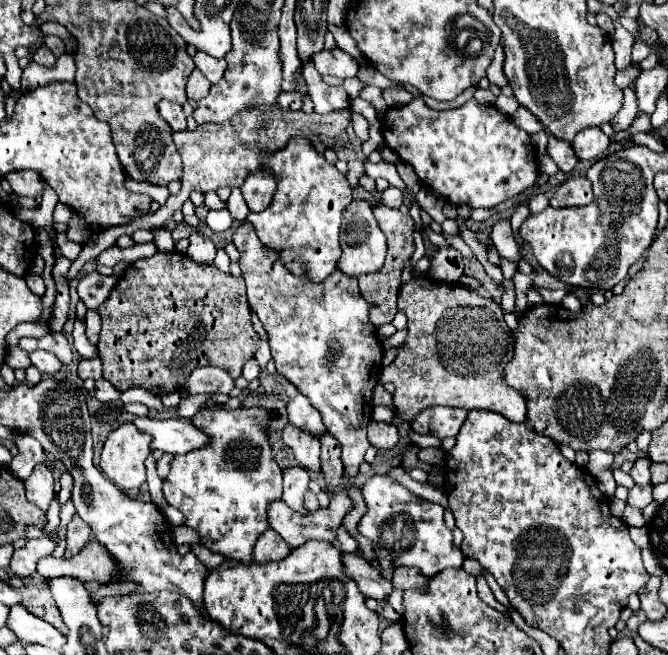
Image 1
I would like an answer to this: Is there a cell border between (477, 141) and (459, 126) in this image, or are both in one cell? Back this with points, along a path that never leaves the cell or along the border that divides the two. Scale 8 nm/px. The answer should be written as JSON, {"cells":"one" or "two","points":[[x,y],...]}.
{"cells":"one","points":[[462,137]]}

